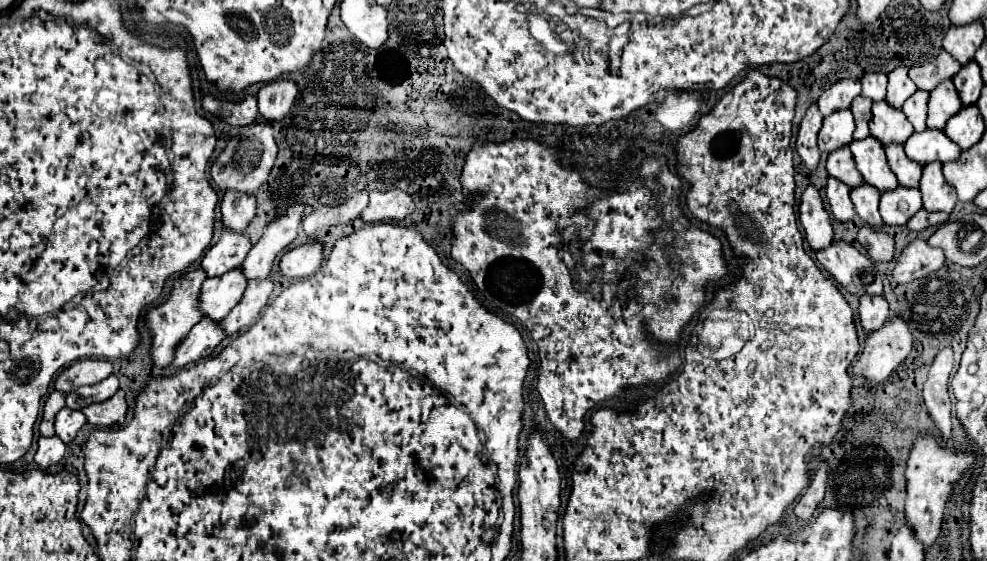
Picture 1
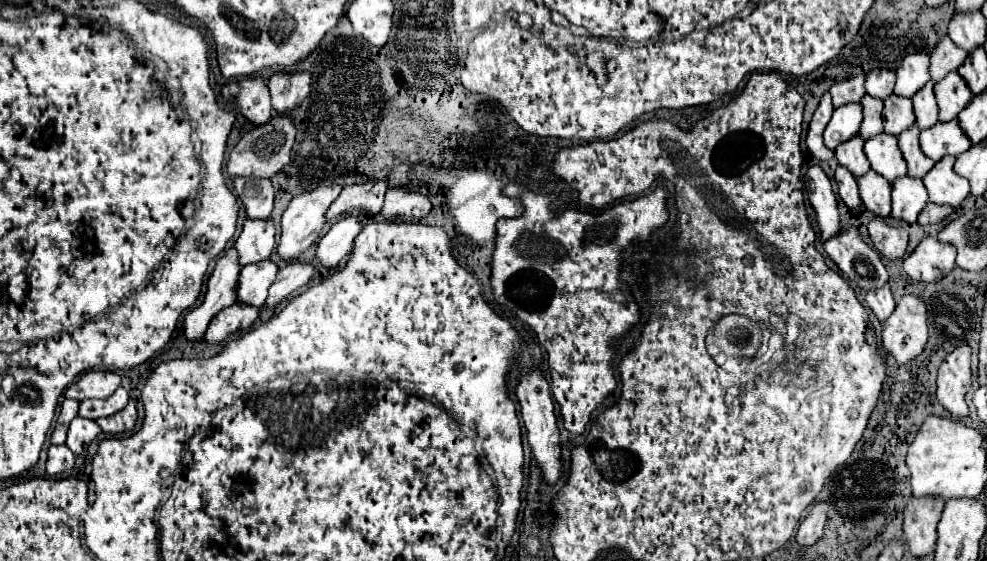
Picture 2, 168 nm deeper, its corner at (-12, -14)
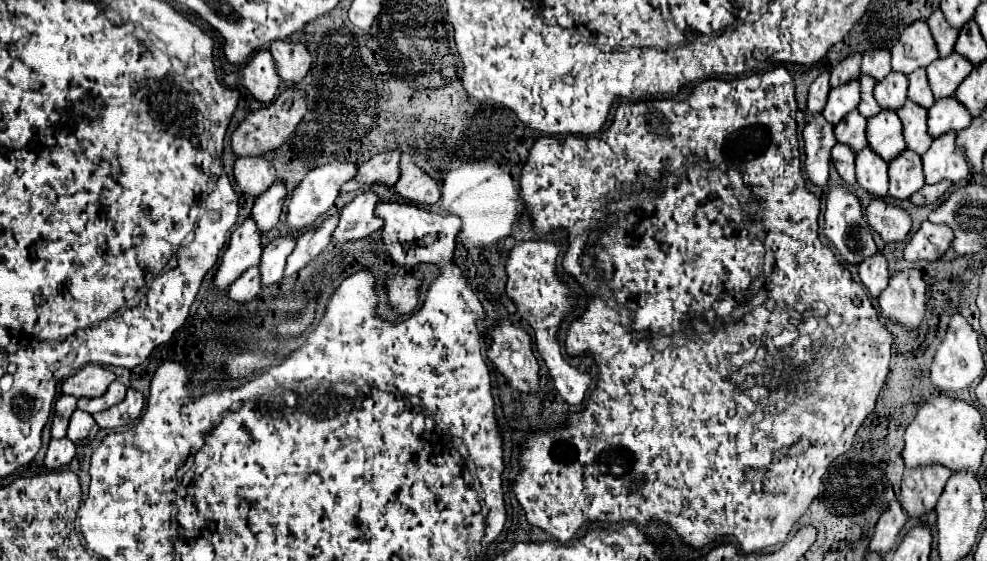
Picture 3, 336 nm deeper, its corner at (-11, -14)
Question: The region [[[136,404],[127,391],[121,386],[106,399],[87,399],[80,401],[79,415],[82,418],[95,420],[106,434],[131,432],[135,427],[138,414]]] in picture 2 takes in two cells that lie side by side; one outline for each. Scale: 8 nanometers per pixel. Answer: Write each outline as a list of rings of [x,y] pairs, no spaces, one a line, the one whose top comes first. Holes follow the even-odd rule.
[[[121,386],[106,399],[87,399],[80,401],[79,415],[82,418],[97,420],[105,416],[112,416],[116,412],[120,412],[124,405],[128,404],[131,395],[127,391],[126,386]]]
[[[130,399],[128,404],[124,405],[124,408],[120,412],[116,412],[112,416],[97,418],[95,422],[100,426],[102,433],[118,435],[131,432],[138,419],[136,409],[135,401]]]

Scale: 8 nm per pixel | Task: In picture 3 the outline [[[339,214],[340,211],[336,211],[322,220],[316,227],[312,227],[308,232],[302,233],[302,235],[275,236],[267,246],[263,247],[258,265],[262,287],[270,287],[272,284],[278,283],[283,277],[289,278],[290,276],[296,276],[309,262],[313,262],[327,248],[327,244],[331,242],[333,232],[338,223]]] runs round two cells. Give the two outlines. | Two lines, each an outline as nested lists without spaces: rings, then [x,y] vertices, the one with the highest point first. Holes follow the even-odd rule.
[[[336,211],[322,220],[316,227],[309,229],[308,232],[295,236],[295,249],[287,258],[284,278],[296,276],[327,248],[337,226],[339,214],[340,211]]]
[[[275,236],[265,247],[259,261],[260,284],[263,288],[276,284],[284,277],[286,261],[289,254],[295,249],[295,236]]]

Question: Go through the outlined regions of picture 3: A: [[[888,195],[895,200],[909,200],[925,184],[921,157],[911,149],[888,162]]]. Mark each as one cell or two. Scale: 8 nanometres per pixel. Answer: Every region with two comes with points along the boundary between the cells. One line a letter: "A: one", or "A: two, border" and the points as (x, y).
A: one

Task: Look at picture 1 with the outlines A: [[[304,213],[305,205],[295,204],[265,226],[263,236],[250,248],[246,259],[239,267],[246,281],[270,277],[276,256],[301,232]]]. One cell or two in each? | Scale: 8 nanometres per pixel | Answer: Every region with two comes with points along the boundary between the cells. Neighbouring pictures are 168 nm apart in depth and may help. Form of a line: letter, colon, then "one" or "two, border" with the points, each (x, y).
A: one

